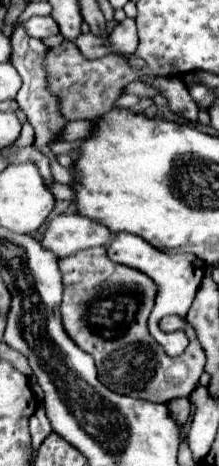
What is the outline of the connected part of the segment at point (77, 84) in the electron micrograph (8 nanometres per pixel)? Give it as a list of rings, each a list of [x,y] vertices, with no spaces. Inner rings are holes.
[[[68,40],[50,50],[46,66],[50,90],[60,96],[60,110],[66,120],[92,120],[100,114],[110,112],[114,100],[120,96],[122,86],[132,80],[138,80],[136,72],[130,70],[128,62],[122,56],[104,56],[98,60],[88,60],[82,54],[70,54]]]

